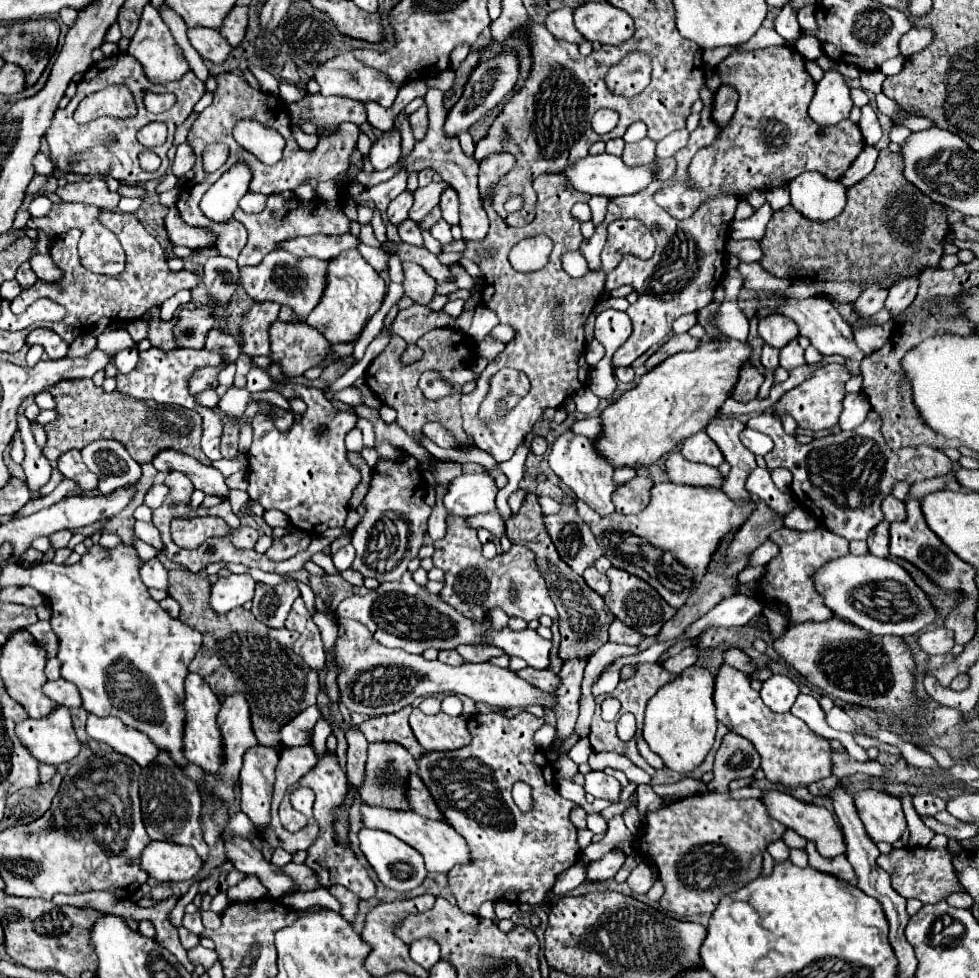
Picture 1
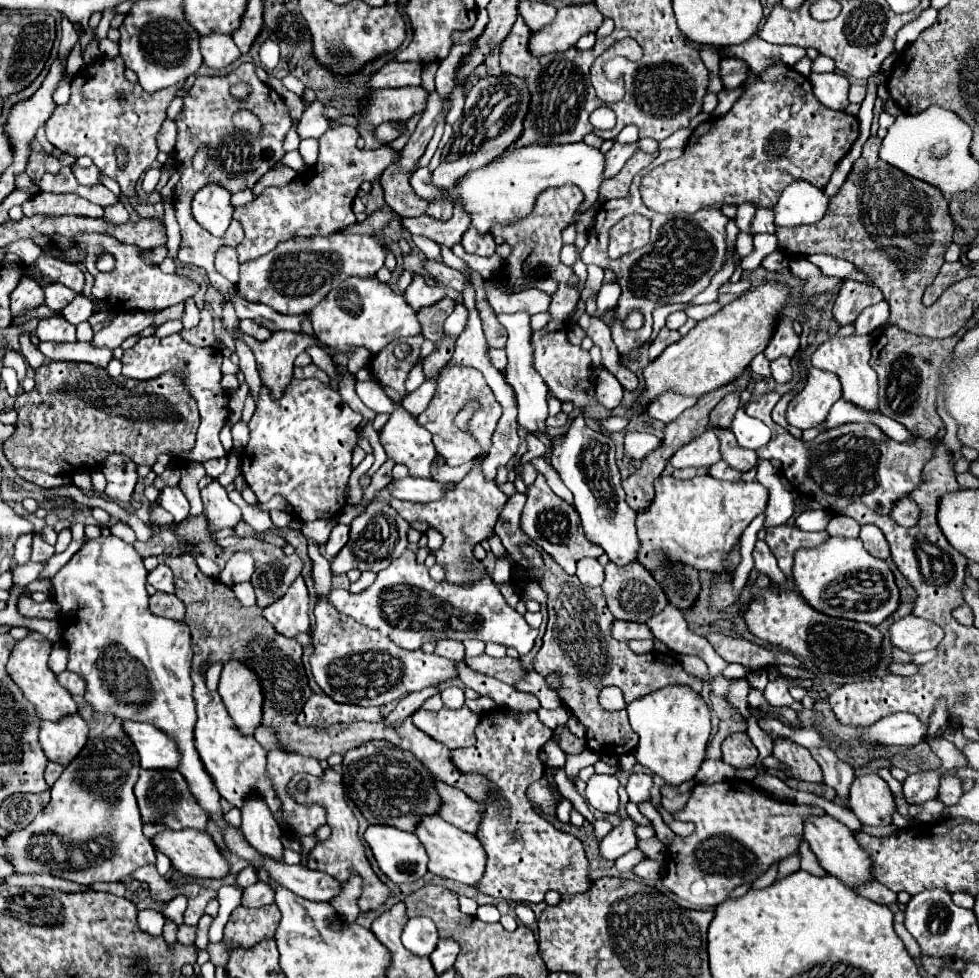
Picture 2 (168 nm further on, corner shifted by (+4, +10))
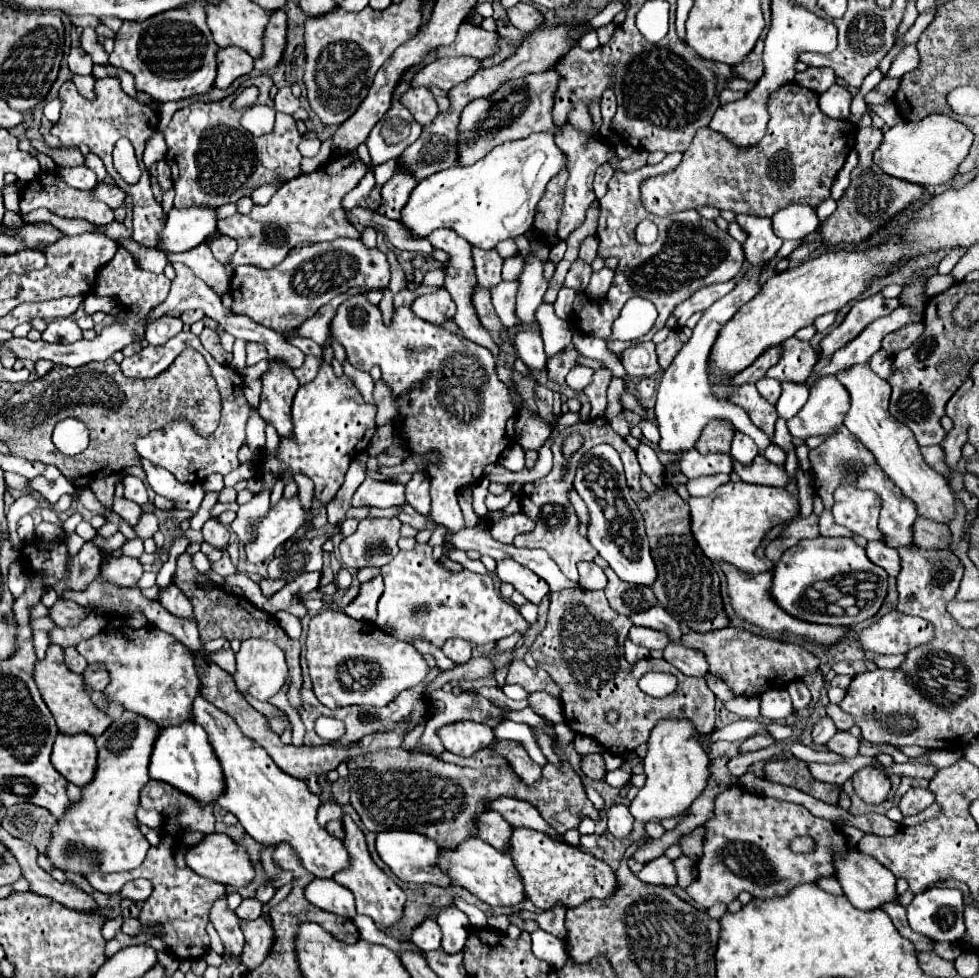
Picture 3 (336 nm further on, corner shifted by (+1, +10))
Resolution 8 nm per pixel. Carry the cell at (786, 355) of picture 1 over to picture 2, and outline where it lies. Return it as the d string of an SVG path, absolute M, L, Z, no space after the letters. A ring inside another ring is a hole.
M778 356L772 362L772 376L776 382L782 382L782 384L792 378L792 366L790 366L790 360L786 356Z

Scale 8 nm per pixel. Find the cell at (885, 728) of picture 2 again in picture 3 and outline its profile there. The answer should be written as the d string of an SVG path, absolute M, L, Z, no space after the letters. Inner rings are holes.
M837 732L825 746L831 752L835 752L835 754L839 754L843 758L853 758L853 756L857 756L859 740L855 736L851 736L849 732Z

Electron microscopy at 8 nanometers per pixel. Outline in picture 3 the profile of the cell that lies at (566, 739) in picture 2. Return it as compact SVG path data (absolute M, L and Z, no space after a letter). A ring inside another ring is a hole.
M589 754L583 756L583 774L591 780L603 780L603 776L607 774L605 770L605 760L601 754Z

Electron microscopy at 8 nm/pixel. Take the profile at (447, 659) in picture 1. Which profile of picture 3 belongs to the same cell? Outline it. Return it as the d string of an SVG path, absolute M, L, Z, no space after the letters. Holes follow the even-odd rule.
M451 638L445 642L445 646L441 648L445 652L447 658L451 658L455 664L463 664L471 658L471 644L467 640L461 638Z

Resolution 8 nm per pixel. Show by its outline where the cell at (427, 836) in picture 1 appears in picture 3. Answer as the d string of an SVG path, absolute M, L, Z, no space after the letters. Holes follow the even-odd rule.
M471 838L459 844L457 850L441 850L441 870L451 878L453 884L467 888L479 900L487 902L493 908L511 908L525 900L521 874L515 870L513 858L505 852L495 850L491 844L483 842L481 838Z

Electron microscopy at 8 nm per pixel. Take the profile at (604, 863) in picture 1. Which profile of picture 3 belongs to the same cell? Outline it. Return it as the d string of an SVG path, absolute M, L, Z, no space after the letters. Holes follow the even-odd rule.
M663 720L663 724L657 724L655 732L651 732L649 752L643 760L647 780L629 806L635 820L649 822L653 818L663 820L681 816L705 790L709 778L709 758L699 746L697 736L695 728L691 728L691 724L683 724L681 720Z

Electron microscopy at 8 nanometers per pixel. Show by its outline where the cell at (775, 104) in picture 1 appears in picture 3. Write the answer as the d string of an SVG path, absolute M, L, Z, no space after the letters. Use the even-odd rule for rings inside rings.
M795 82L781 86L771 96L769 114L771 120L767 126L767 134L755 148L733 148L733 144L725 136L719 136L719 132L701 128L683 154L681 164L673 172L655 176L647 180L647 184L643 184L641 200L647 212L653 212L655 216L669 216L679 210L713 206L717 210L733 210L735 214L747 212L771 218L775 212L787 208L789 204L807 204L815 208L823 200L827 200L837 172L843 168L847 154L853 150L857 126L847 120L831 120L823 116L817 106L817 94L807 92L807 88L799 88L799 84Z

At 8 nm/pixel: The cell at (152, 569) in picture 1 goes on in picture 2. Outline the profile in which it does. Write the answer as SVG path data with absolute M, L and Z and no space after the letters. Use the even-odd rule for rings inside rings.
M158 564L152 572L148 572L148 584L162 592L174 592L174 578L172 570L166 564Z

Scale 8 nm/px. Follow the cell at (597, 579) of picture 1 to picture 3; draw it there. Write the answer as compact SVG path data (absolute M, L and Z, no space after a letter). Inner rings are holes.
M583 562L579 564L579 584L585 590L603 590L607 586L607 578L605 572L595 564L595 562Z

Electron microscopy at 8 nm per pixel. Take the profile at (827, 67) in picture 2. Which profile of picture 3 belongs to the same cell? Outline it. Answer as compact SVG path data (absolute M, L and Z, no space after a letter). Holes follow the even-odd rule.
M807 68L805 72L797 72L795 84L811 92L823 94L827 88L835 84L835 72L831 72L831 68Z

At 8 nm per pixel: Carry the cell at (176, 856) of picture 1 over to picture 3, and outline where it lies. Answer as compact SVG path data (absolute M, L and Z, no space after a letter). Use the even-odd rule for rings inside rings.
M227 834L205 836L203 842L187 852L185 860L199 876L233 888L247 886L255 876L247 850Z

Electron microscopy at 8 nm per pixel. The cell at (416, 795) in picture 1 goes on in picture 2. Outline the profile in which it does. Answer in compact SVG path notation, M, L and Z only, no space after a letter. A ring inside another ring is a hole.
M440 780L434 782L434 790L440 796L440 808L438 808L438 816L458 828L462 828L464 832L476 834L478 822L480 822L480 814L484 810L484 806L476 804L472 798L468 798L462 790L452 788Z

